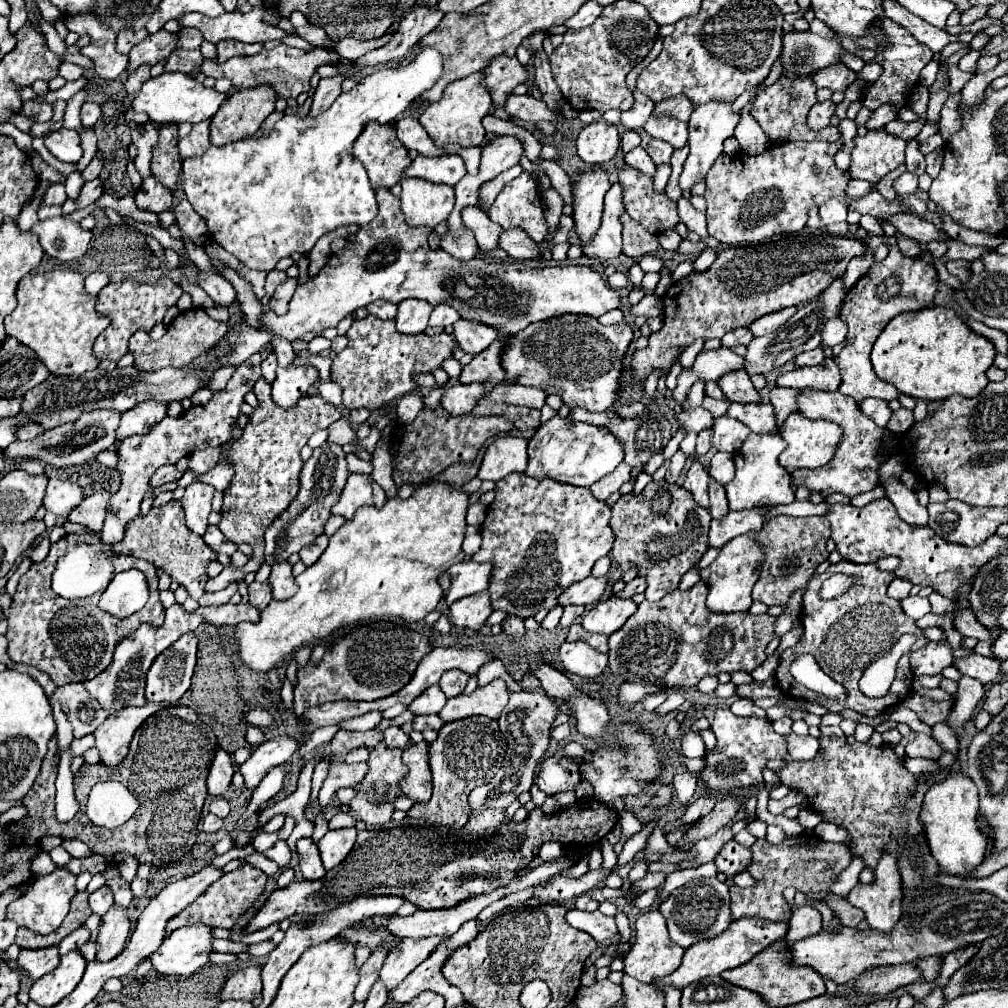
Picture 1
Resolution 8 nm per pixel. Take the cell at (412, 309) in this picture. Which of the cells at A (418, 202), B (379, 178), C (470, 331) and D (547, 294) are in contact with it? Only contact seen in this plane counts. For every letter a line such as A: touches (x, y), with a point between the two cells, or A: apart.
A: apart
B: apart
C: apart
D: touches (417, 299)

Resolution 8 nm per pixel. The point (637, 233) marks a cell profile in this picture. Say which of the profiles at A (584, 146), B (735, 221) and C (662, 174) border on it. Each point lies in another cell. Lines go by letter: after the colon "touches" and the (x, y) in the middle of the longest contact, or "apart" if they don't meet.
A: apart
B: apart
C: apart

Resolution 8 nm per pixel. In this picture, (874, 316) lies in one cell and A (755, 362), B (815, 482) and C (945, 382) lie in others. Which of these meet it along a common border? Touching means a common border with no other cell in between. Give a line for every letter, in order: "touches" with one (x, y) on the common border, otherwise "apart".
A: touches (841, 303)
B: touches (847, 395)
C: touches (876, 340)

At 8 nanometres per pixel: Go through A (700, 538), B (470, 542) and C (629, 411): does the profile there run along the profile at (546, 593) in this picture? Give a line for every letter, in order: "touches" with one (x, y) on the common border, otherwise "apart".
A: touches (611, 530)
B: touches (481, 543)
C: apart

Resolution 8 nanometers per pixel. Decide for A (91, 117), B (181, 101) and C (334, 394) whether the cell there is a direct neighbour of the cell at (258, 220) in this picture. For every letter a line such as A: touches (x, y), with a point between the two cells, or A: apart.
A: apart
B: apart
C: apart

